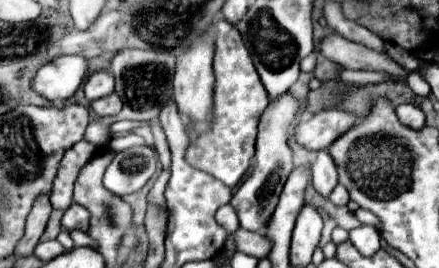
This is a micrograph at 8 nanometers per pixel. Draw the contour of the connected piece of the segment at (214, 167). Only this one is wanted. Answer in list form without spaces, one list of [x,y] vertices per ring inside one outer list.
[[[219,18],[215,22],[217,40],[215,40],[215,124],[209,132],[195,138],[185,154],[185,160],[193,168],[201,168],[203,172],[211,174],[213,178],[221,180],[227,186],[235,186],[243,174],[247,172],[251,158],[255,154],[255,138],[257,138],[257,124],[263,108],[269,104],[267,90],[259,84],[259,74],[251,64],[249,52],[239,36],[239,30],[227,20]]]

